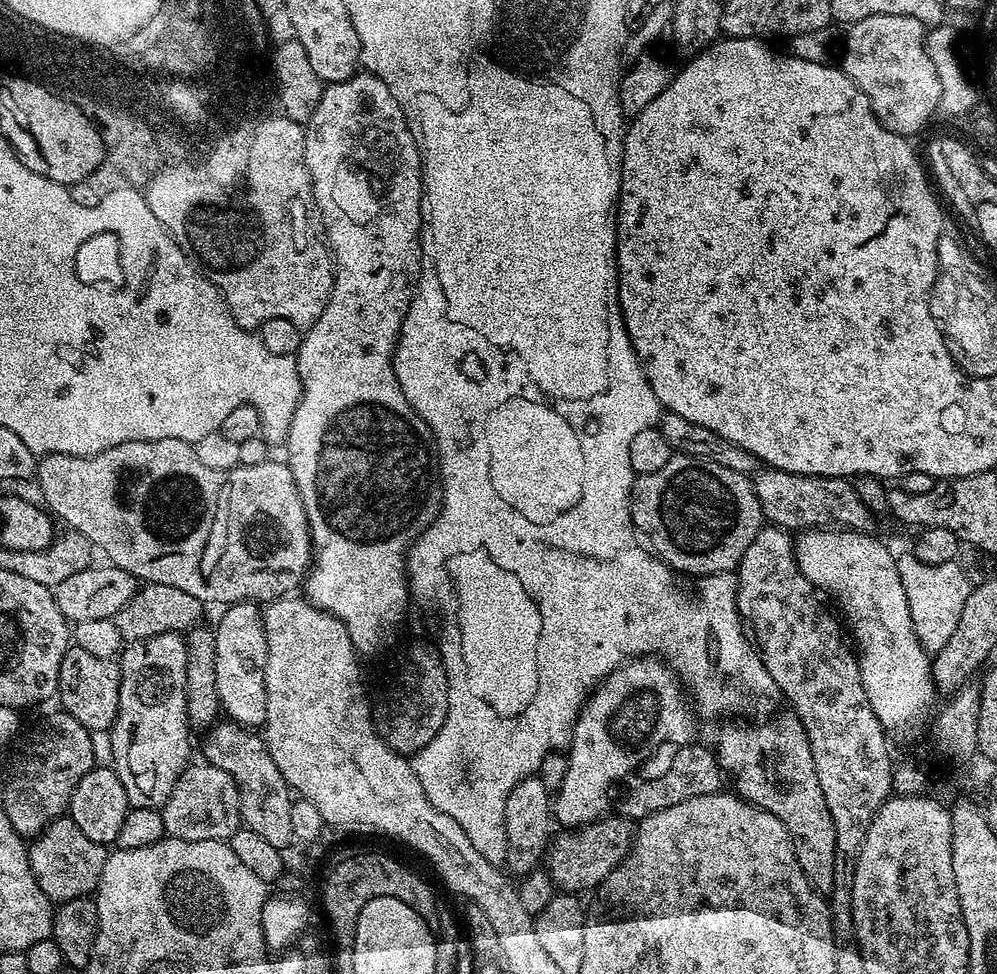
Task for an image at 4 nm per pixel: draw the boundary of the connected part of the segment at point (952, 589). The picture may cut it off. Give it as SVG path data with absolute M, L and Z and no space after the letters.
M906 554L899 557L898 563L916 636L929 654L935 654L949 641L958 624L958 618L961 617L962 606L966 603L970 589L968 576L955 564L956 562L926 565L914 555Z

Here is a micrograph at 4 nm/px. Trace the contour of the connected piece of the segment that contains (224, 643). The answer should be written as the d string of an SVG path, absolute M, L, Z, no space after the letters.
M256 602L229 604L221 612L224 613L221 614L220 621L214 624L216 634L214 650L218 653L214 661L214 671L218 682L218 698L223 715L234 724L263 725L266 718L266 630L264 629L264 613L261 605Z

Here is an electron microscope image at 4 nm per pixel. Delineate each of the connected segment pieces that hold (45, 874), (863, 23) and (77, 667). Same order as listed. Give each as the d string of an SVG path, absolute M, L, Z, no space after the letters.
M68 814L59 816L53 824L49 824L39 836L27 845L27 849L32 873L42 890L42 894L46 894L49 900L57 905L64 904L70 898L95 893L96 886L100 883L102 866L108 861L110 855L109 849L105 845L90 842L90 838L86 838L86 834L82 834L82 830L78 830L78 826L73 822L71 815Z
M874 14L847 25L845 32L848 33L842 36L842 70L855 82L858 90L866 94L876 117L891 132L905 138L912 138L915 132L922 131L931 122L932 115L937 114L942 94L938 70L931 61L931 55L927 53L926 25L918 22L918 18L902 14Z
M70 646L62 658L62 666L58 670L58 693L59 707L65 712L69 712L82 726L86 726L89 732L99 734L107 733L112 727L118 714L118 694L120 693L120 666L115 659L107 660L98 658L94 654L89 654L87 650L82 650L75 646Z

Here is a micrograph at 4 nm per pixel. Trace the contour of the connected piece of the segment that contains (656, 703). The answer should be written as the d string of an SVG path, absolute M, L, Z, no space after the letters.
M637 658L620 665L601 681L589 696L572 731L572 742L566 749L568 769L566 778L554 798L554 816L564 826L583 826L593 823L609 811L608 799L612 796L612 787L624 780L644 759L648 752L660 748L663 744L672 746L689 745L697 739L697 713L686 695L686 689L680 683L680 677L659 658Z

